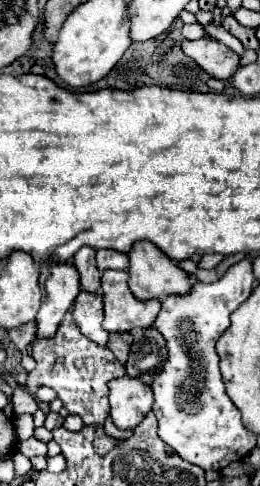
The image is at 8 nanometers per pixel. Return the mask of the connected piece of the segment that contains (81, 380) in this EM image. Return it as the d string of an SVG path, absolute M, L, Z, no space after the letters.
M72 312L64 316L54 336L32 342L32 358L36 360L36 368L26 378L26 390L30 394L36 394L42 386L50 386L52 390L56 390L58 398L70 414L78 414L86 426L96 428L94 448L98 456L106 456L110 450L120 446L120 440L114 440L104 432L104 422L110 416L108 382L126 374L124 364L120 364L106 346L98 346L96 342L86 338L74 322Z

